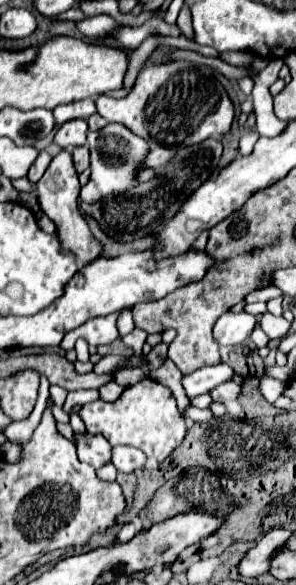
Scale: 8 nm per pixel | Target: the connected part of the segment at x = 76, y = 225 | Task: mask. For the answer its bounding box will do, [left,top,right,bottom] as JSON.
[35,151,103,269]

